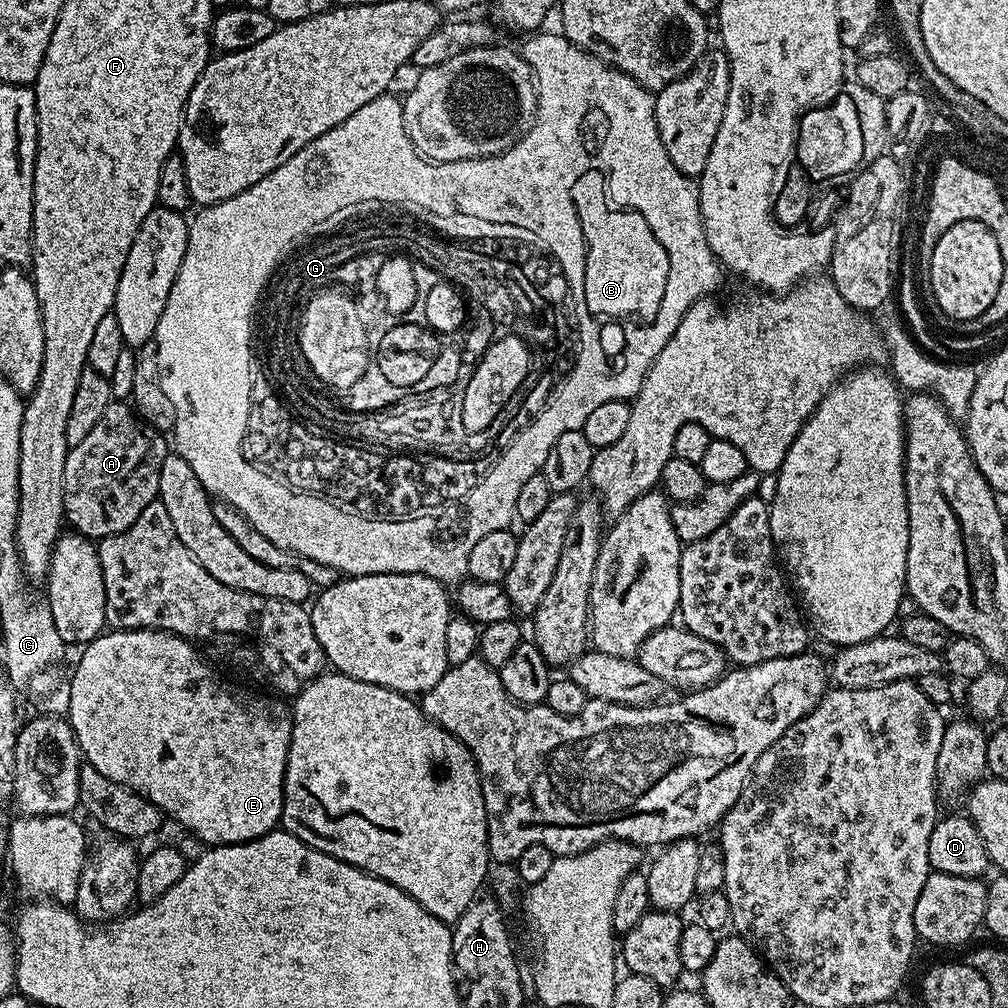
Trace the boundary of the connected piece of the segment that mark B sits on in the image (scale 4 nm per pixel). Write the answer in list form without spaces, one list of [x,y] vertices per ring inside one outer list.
[[[576,196],[576,228],[581,234],[581,291],[583,302],[588,302],[592,310],[600,312],[634,312],[640,308],[642,316],[652,316],[658,306],[664,306],[669,287],[675,282],[675,274],[670,269],[670,254],[648,230],[646,222],[636,216],[628,218],[628,236],[624,236],[624,218],[604,218],[600,208],[584,208],[584,196]]]

